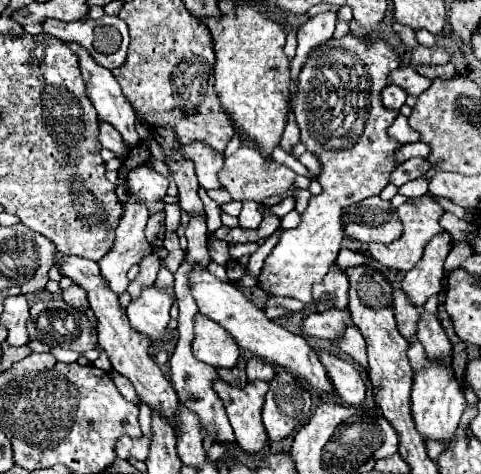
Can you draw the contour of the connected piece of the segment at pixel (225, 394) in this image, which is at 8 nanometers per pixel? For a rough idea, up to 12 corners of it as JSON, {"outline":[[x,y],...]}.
{"outline":[[268,382],[212,388],[228,412],[238,446],[268,444],[260,420]]}

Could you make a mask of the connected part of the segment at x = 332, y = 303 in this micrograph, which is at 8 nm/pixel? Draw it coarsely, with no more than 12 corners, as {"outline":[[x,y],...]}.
{"outline":[[332,264],[312,286],[318,312],[348,308],[348,276]]}

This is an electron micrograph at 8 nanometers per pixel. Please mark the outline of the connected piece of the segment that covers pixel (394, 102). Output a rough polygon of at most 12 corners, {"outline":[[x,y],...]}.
{"outline":[[396,84],[384,88],[382,102],[386,108],[400,110],[408,92]]}

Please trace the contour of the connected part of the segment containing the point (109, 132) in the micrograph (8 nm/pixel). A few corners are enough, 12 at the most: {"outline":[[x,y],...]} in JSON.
{"outline":[[100,120],[100,142],[118,158],[124,154],[124,140],[116,128]]}

